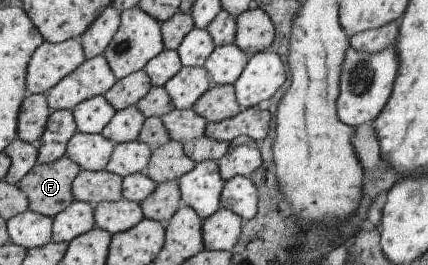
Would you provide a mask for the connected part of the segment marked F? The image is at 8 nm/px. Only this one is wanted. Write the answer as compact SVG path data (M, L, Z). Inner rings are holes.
M65 154L52 163L35 163L16 184L26 196L28 210L54 217L71 204L71 183L80 171Z

